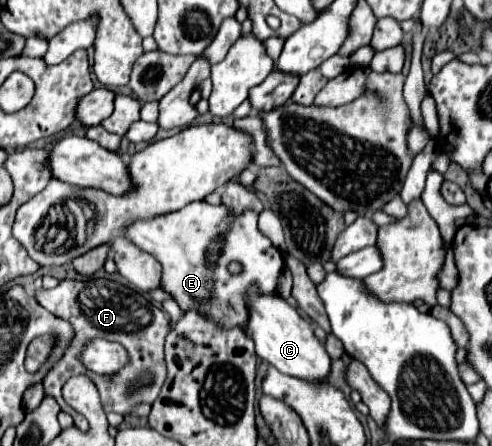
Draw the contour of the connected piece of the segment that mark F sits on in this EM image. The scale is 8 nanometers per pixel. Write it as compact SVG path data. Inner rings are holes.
M93 278L91 280L63 280L53 290L37 290L35 298L45 310L49 310L51 314L73 324L75 340L71 342L69 352L63 356L63 364L57 364L47 374L47 378L43 380L43 390L47 396L53 396L59 402L63 412L73 416L75 424L81 430L87 430L87 426L89 426L85 422L85 416L79 414L77 410L73 410L61 396L61 388L71 376L84 374L89 376L91 380L95 380L105 412L117 412L121 416L127 416L127 414L131 414L129 400L135 400L135 398L143 400L143 404L153 404L153 400L159 396L163 382L167 378L167 368L165 368L165 358L163 358L163 342L169 334L169 318L161 308L151 304L145 298L145 294L135 292L123 284L117 284L117 282L111 282L105 278L99 278L99 280L93 280ZM93 338L107 338L107 340L113 340L113 342L119 342L125 346L125 350L129 354L129 362L121 368L121 372L117 372L113 376L99 376L81 364L79 358L81 358L83 346L85 346L85 342L89 342ZM147 370L153 372L151 384L137 389L138 391L130 392L133 390L130 389L131 382L137 380L139 372L147 372Z

